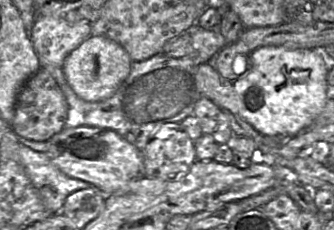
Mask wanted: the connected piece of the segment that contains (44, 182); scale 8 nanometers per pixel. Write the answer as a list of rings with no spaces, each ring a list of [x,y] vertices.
[[[19,137],[20,161],[45,207],[53,214],[62,211],[66,198],[73,192],[92,185],[63,173],[47,154],[50,141],[33,141]]]

